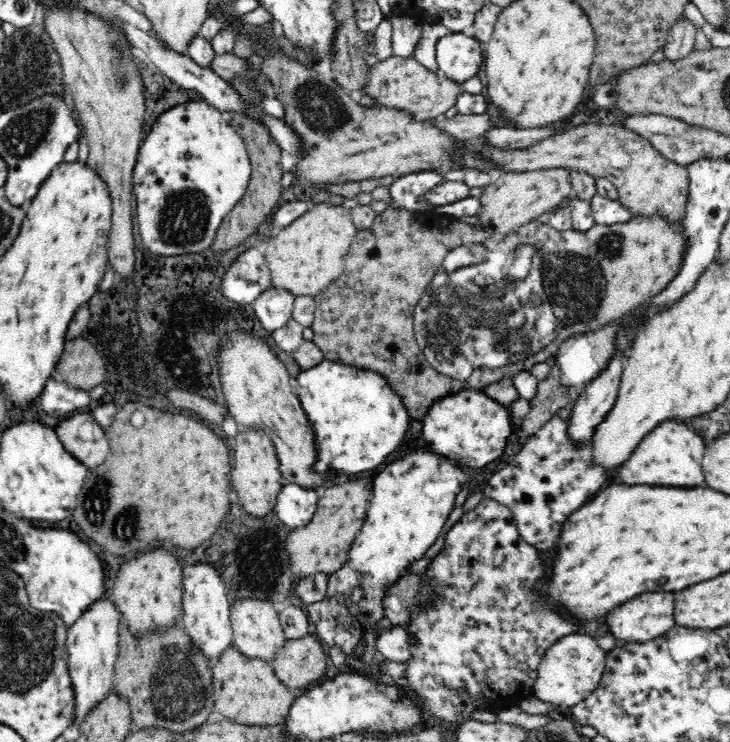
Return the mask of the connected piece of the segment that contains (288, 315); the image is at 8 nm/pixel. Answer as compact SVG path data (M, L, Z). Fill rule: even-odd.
M271 284L253 300L252 308L264 329L272 333L292 319L294 302L292 292Z

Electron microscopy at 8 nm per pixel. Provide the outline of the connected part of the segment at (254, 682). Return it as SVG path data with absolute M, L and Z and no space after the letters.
M236 645L227 646L211 663L214 711L248 725L280 725L288 720L294 694L276 676L269 661L244 656Z

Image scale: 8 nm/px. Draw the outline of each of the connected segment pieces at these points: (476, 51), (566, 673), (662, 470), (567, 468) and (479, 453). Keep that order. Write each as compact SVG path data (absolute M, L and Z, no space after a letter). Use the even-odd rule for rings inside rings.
M471 32L450 33L436 44L436 62L440 72L449 79L463 83L482 68L483 50Z
M572 632L561 636L548 648L539 662L533 695L544 702L557 704L561 713L564 713L598 686L605 671L606 653L596 639L585 632Z
M666 419L644 436L630 454L630 458L620 464L616 474L624 484L696 486L704 484L704 472L700 466L704 452L706 444L695 426L682 419Z
M553 416L526 442L506 468L492 475L482 493L507 506L522 538L544 552L557 551L564 522L606 484L606 470L595 462L592 447L571 446L567 421Z
M464 390L456 395L436 401L426 414L424 438L434 452L447 456L460 467L479 469L498 460L508 438L517 432L509 407L488 397L482 390Z

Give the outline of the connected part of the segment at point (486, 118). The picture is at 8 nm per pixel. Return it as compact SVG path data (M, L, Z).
M489 111L480 115L462 115L456 114L457 116L452 119L446 119L440 115L436 117L432 122L444 131L448 131L450 135L470 143L478 143L480 136L484 136L486 132L490 130L500 129L500 124L492 122L490 117L493 116L493 112Z

